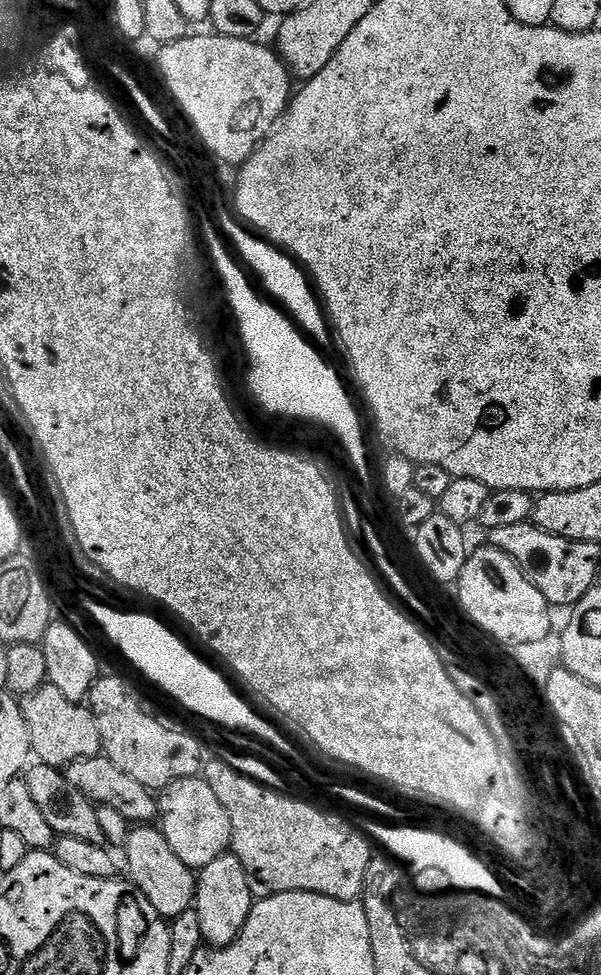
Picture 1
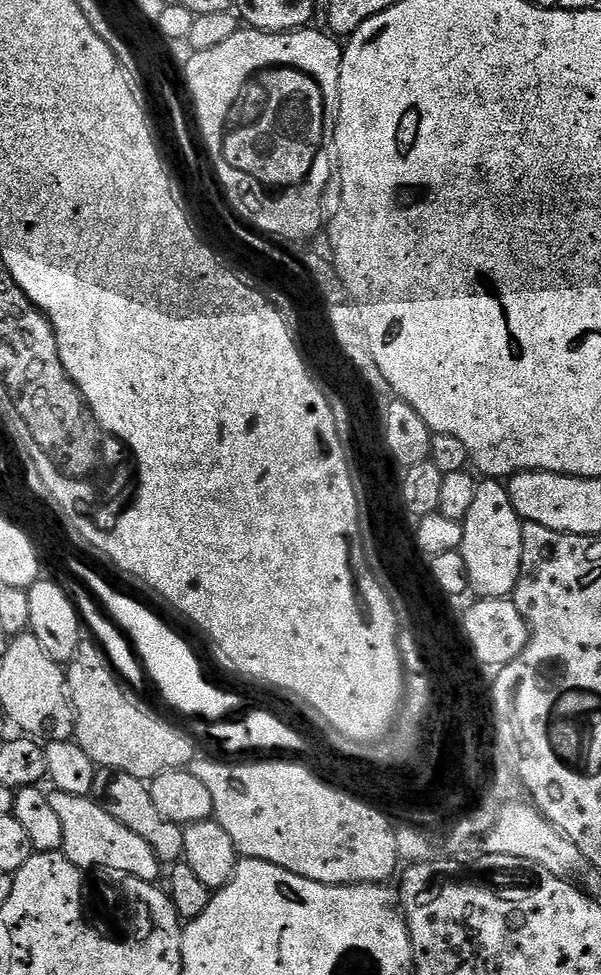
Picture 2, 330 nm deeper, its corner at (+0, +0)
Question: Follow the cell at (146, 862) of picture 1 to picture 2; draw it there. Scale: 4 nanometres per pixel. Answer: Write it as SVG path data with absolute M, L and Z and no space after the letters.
M100 768L94 778L91 797L102 806L102 810L106 810L106 814L110 814L110 818L118 818L118 822L122 822L126 830L134 830L134 834L138 834L138 838L142 838L142 842L146 842L146 846L154 850L161 865L171 866L183 857L184 828L158 814L145 781L134 778L134 774L126 774L113 768Z

